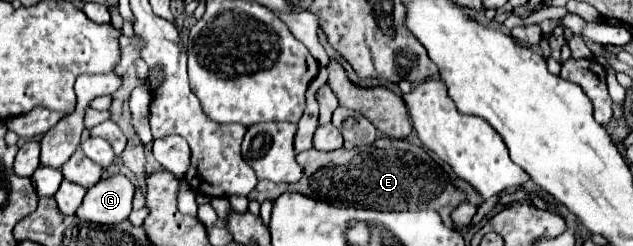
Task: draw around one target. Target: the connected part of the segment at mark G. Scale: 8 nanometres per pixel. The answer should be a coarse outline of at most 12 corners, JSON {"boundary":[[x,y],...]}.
{"boundary":[[123,174],[87,190],[77,216],[119,224],[131,214],[133,182]]}

